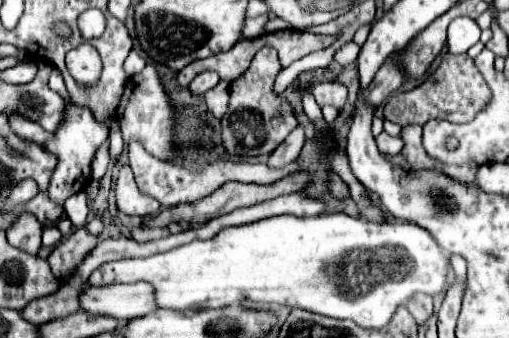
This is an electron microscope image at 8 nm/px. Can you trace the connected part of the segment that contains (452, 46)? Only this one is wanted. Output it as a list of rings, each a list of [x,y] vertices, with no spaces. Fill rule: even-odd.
[[[455,17],[447,31],[447,49],[451,53],[465,53],[479,41],[481,29],[469,17]]]

